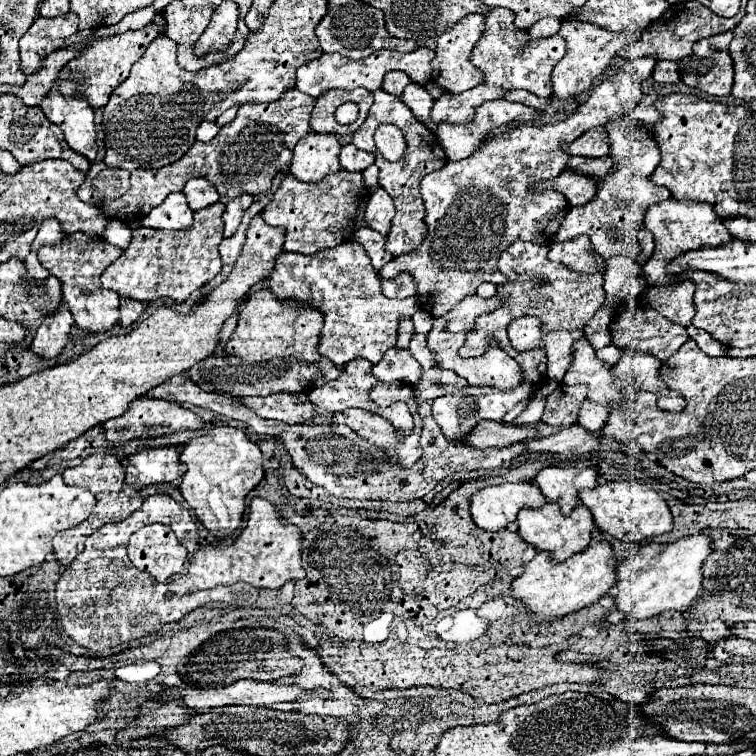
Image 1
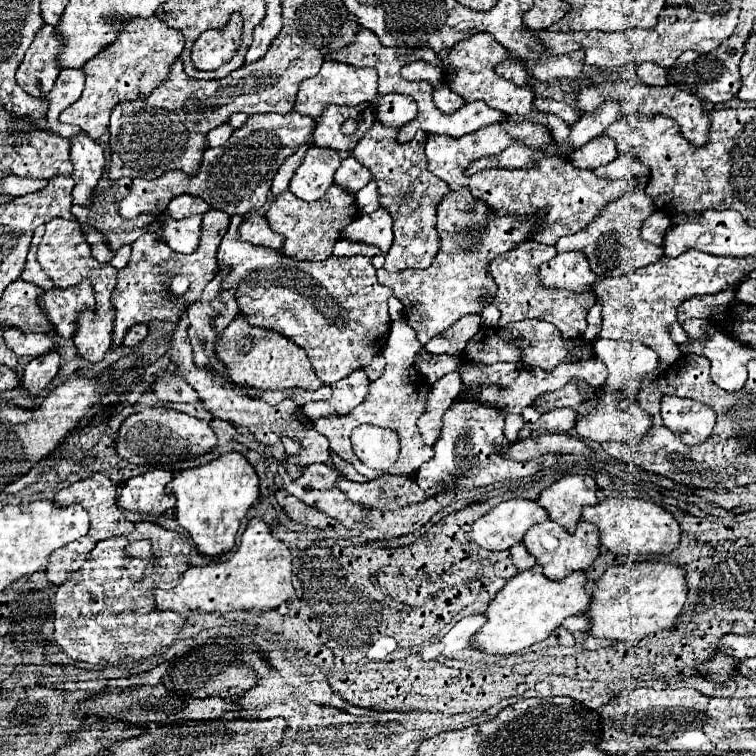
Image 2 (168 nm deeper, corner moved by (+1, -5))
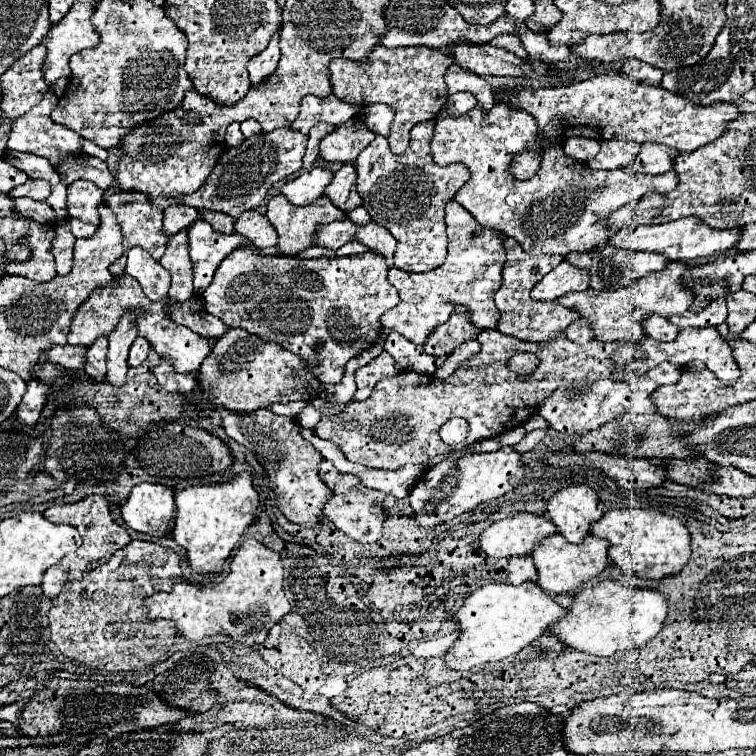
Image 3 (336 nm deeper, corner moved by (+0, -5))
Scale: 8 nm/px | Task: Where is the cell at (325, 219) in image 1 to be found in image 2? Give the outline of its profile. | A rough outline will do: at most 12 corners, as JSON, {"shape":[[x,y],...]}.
{"shape":[[331,186],[303,202],[289,190],[265,218],[283,254],[327,260],[359,216],[355,196]]}

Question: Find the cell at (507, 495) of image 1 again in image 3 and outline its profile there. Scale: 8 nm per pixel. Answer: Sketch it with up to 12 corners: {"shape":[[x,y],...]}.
{"shape":[[514,512],[480,534],[494,558],[528,556],[556,526],[530,512]]}

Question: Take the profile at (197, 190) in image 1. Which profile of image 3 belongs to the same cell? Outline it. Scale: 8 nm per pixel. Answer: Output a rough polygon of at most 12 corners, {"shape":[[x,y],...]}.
{"shape":[[172,204],[164,210],[168,236],[188,228],[198,208]]}

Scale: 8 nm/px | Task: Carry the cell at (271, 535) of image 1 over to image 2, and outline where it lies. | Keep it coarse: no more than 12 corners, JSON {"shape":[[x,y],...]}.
{"shape":[[261,518],[237,552],[155,590],[173,612],[275,610],[293,600],[291,550]]}

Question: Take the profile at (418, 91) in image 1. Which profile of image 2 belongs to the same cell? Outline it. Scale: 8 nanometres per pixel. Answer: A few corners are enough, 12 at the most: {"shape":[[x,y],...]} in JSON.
{"shape":[[387,94],[375,100],[375,118],[401,128],[417,114],[409,96]]}

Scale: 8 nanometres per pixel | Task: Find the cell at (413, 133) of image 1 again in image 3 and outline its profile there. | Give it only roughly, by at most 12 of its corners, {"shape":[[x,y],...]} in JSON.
{"shape":[[435,120],[404,154],[376,136],[356,188],[398,248],[394,266],[444,262],[444,206],[468,180],[432,164]]}

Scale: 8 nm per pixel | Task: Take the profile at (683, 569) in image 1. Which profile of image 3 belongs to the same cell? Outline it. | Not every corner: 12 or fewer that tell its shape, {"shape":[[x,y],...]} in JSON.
{"shape":[[618,580],[582,588],[550,630],[612,656],[664,626],[660,590]]}

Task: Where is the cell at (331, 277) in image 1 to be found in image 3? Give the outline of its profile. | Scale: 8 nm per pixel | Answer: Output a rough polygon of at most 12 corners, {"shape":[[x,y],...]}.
{"shape":[[238,246],[204,306],[338,384],[400,300],[376,252]]}

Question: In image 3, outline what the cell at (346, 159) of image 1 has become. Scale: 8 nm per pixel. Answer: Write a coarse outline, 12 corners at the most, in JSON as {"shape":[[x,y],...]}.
{"shape":[[342,164],[324,192],[350,212],[362,204],[356,190],[356,170]]}

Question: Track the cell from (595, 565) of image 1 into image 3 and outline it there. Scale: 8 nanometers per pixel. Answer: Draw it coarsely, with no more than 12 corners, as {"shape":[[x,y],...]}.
{"shape":[[538,582],[486,584],[454,614],[452,670],[508,658],[568,612]]}

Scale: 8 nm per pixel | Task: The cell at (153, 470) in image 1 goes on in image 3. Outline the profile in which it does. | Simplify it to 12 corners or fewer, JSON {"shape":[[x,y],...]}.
{"shape":[[136,484],[122,504],[128,528],[170,534],[174,492]]}

